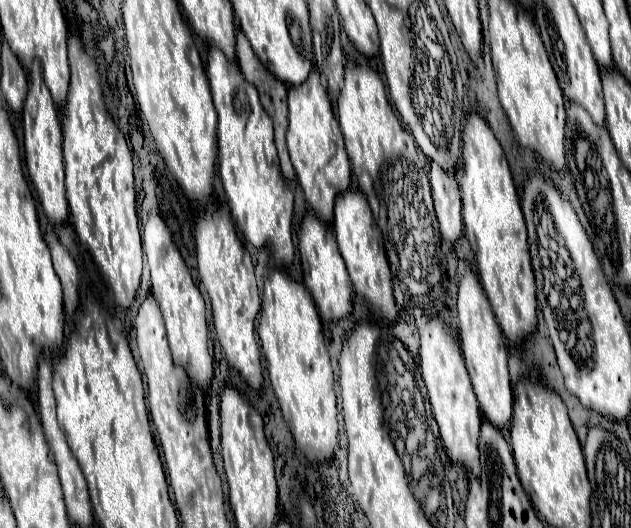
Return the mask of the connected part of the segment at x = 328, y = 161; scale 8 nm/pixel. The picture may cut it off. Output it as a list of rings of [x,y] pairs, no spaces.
[[[313,68],[305,84],[289,88],[287,146],[307,202],[311,204],[315,214],[329,224],[333,220],[335,198],[351,184],[351,164],[345,152],[345,140],[341,136],[339,122],[333,114],[331,98],[327,94],[327,88],[321,84],[317,68]]]

